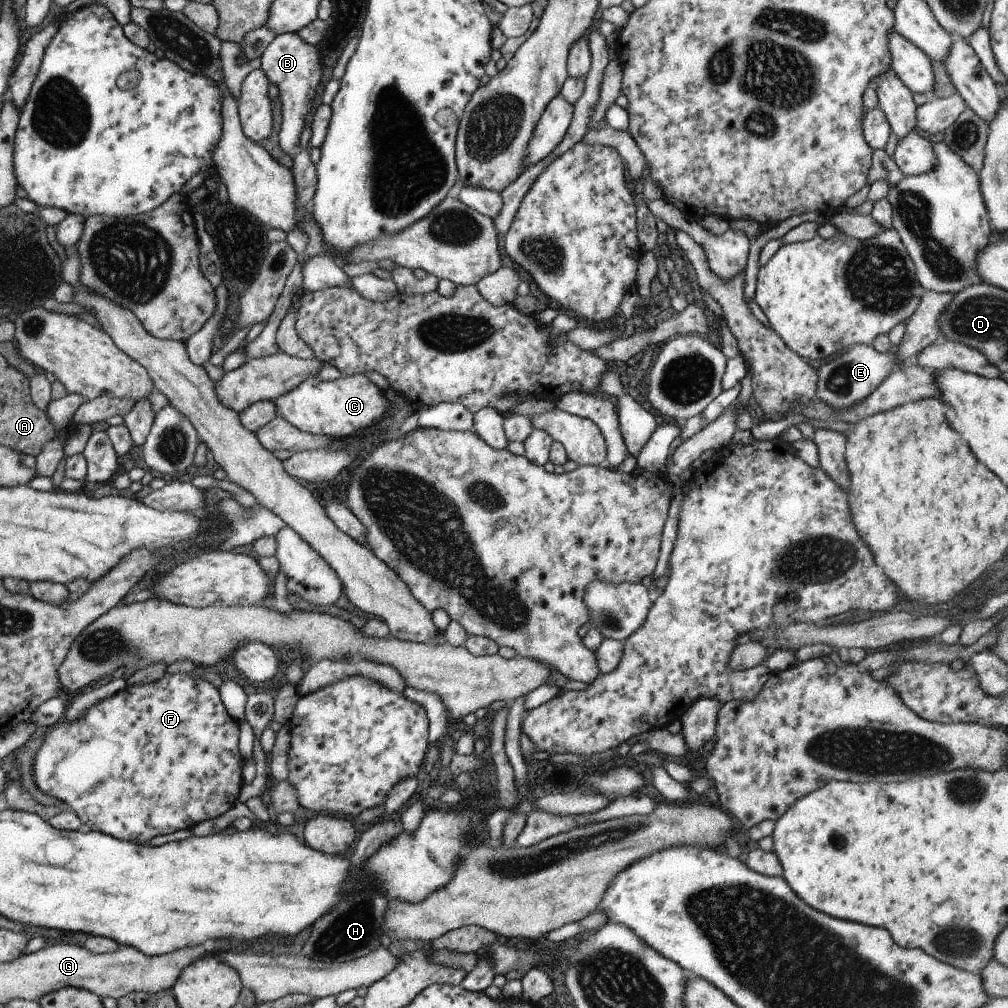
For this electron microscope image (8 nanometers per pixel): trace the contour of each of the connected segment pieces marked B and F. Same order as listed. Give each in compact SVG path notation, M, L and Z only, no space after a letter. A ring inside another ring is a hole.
M283 33L266 46L260 56L260 69L270 78L270 82L278 87L279 99L282 103L282 124L278 134L282 152L290 154L292 160L300 151L299 140L305 129L308 114L312 110L312 103L319 88L324 58L320 56L320 48L308 44L298 34Z
M166 672L156 682L127 686L124 690L89 707L80 719L72 723L66 720L58 721L38 735L42 739L42 746L34 754L34 764L32 764L34 784L45 794L68 804L69 810L80 817L82 824L90 828L90 831L122 838L122 840L138 840L140 844L146 844L148 840L160 834L170 834L176 830L191 830L198 824L205 823L206 820L218 818L228 812L238 801L243 787L242 766L246 760L240 756L240 750L238 750L239 724L230 717L221 700L220 690L207 680L193 678L190 674Z

